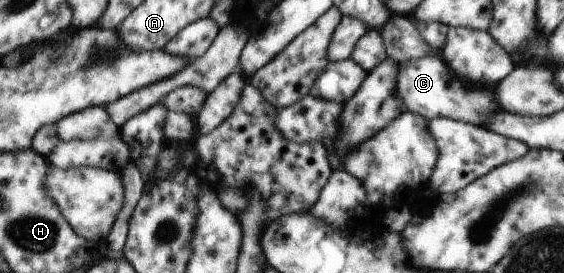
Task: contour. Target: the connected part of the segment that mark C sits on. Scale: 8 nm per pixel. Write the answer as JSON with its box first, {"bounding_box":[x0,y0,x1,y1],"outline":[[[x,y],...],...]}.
{"bounding_box":[397,54,497,124],"outline":[[[438,54],[409,59],[401,63],[401,70],[397,76],[397,96],[401,98],[408,111],[416,116],[425,116],[425,118],[449,116],[453,120],[463,120],[469,124],[483,124],[485,114],[497,110],[497,102],[495,102],[491,90],[467,88],[455,76],[453,76],[453,86],[451,86],[449,66]]]}

